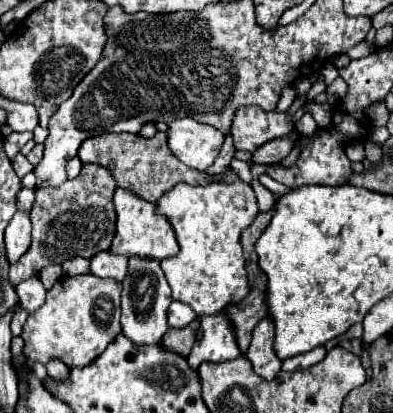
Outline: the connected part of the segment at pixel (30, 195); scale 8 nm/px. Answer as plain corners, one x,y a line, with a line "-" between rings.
22,188
22,190
20,190
20,194
18,194
18,210
30,212
32,204
34,204
34,190

